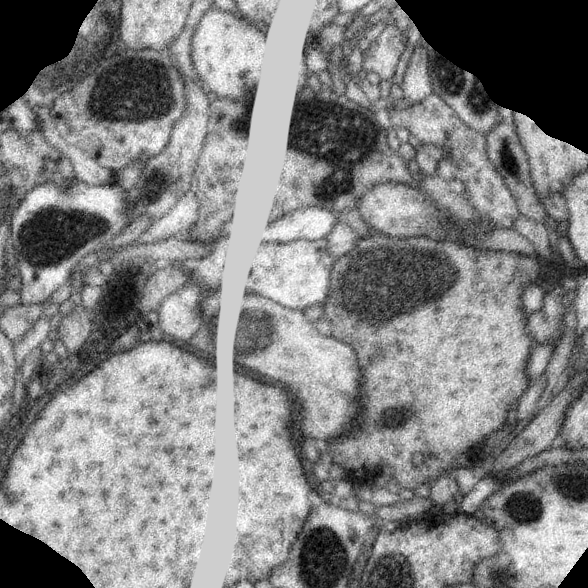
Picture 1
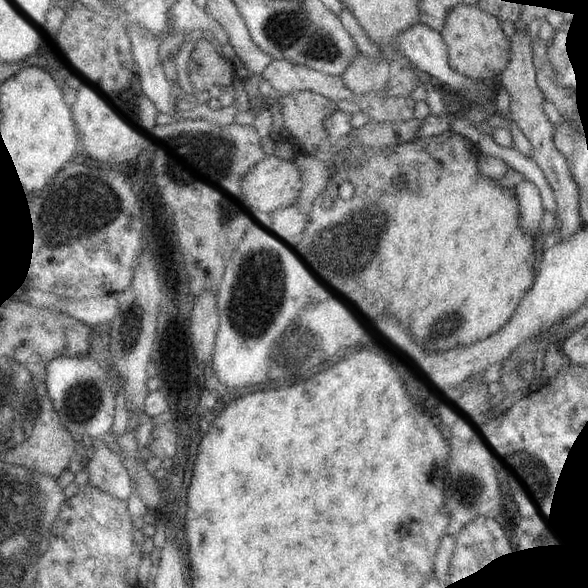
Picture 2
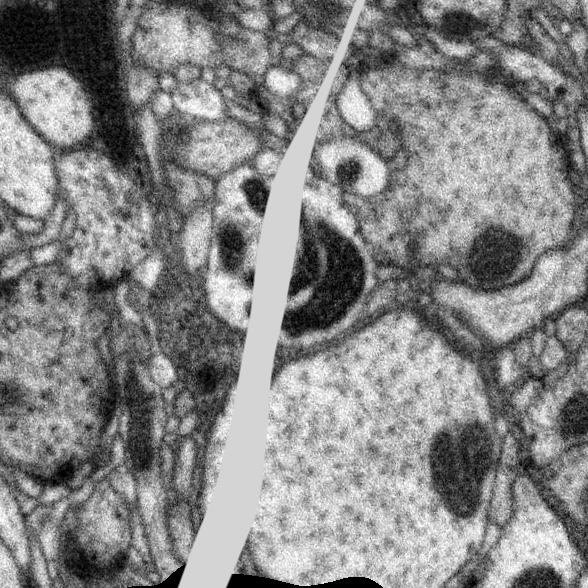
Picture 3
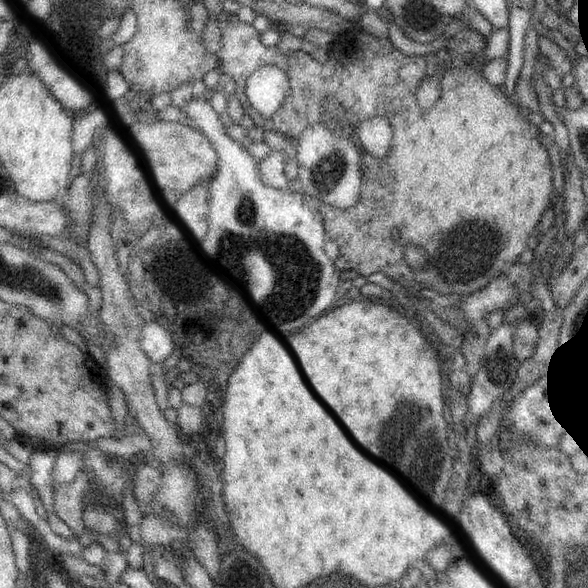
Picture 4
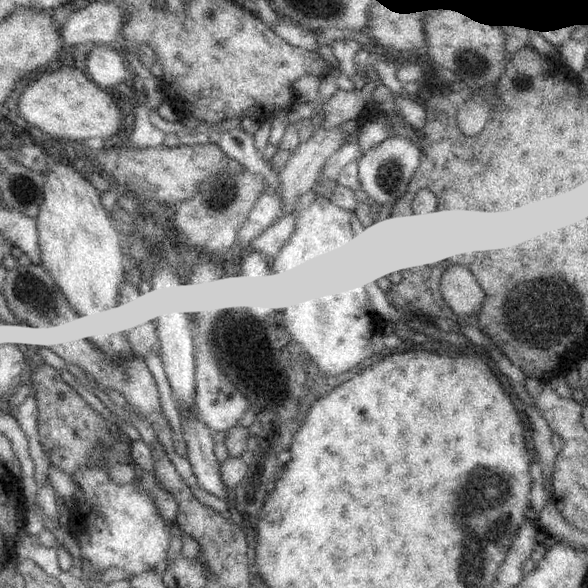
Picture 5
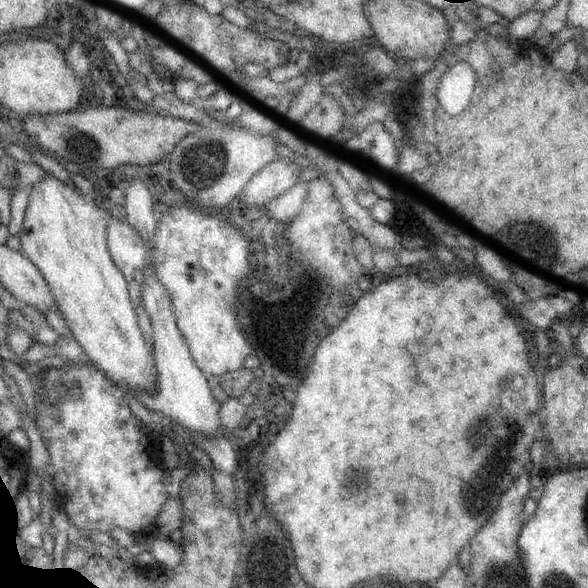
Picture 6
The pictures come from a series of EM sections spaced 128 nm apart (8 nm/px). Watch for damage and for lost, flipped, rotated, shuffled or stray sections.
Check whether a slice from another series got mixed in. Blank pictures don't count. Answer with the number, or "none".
none

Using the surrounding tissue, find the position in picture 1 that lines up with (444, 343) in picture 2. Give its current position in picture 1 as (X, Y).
(411, 424)

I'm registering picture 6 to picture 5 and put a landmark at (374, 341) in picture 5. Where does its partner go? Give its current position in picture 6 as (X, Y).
(360, 283)

